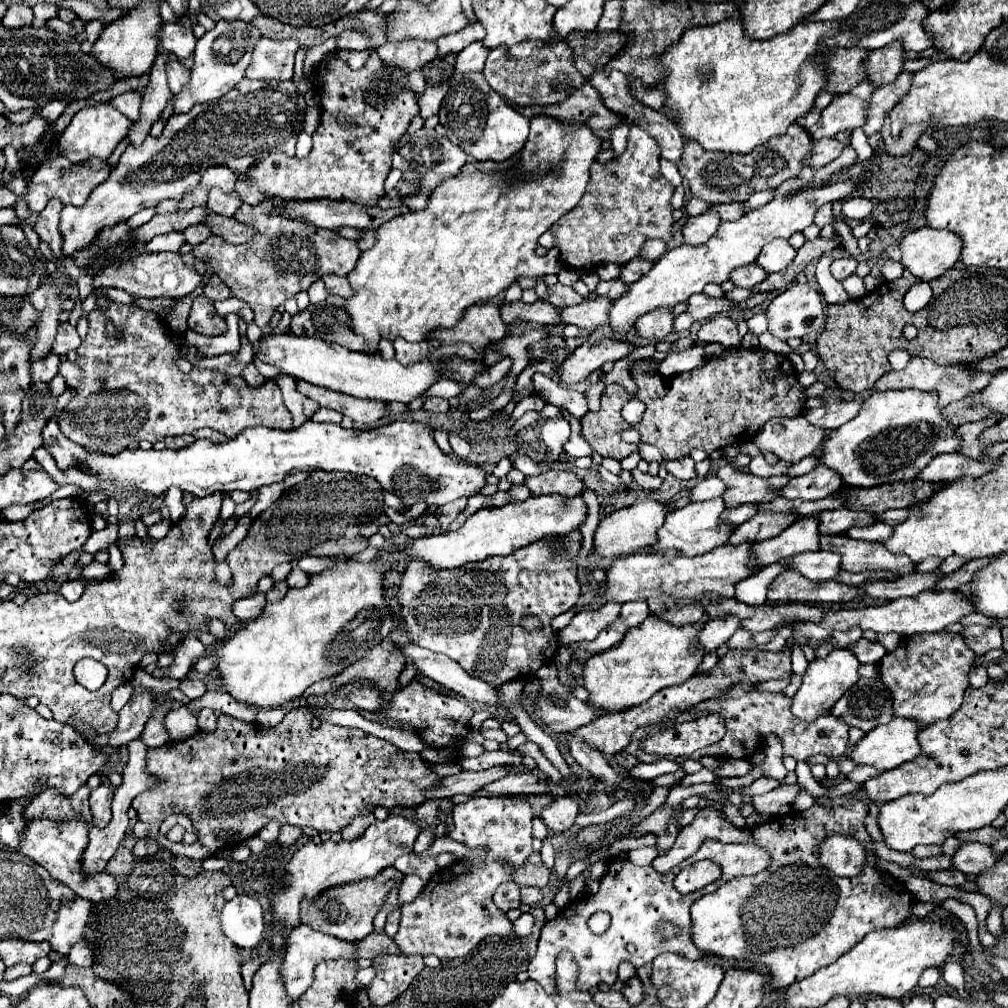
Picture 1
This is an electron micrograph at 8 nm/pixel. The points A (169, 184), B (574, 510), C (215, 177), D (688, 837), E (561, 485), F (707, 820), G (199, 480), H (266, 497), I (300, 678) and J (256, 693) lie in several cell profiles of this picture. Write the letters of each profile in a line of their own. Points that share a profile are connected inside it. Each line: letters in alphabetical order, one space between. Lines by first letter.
A
B
C
D F
E
G
H
I J

